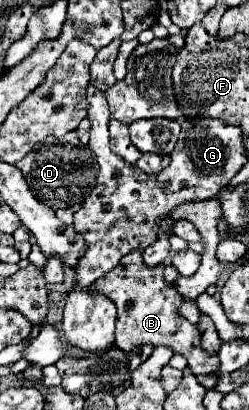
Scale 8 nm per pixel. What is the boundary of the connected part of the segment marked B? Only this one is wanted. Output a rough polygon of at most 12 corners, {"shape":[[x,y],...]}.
{"shape":[[142,251],[124,257],[92,289],[117,307],[115,345],[164,345],[186,357],[206,389],[218,357],[178,315],[182,297],[164,265]]}

